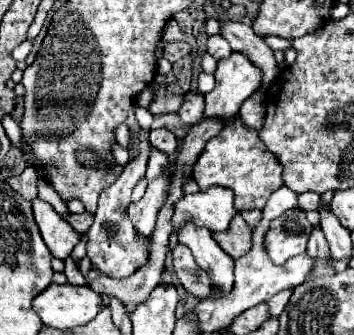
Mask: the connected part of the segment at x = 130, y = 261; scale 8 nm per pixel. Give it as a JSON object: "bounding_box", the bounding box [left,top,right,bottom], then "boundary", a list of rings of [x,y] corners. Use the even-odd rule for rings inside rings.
{"bounding_box":[86,127,150,279],"boundary":[[[140,127],[140,153],[128,161],[128,165],[124,167],[122,175],[100,193],[98,199],[98,209],[96,209],[96,219],[94,225],[86,231],[86,257],[90,259],[92,267],[96,267],[98,271],[102,271],[108,277],[114,279],[124,279],[128,275],[132,275],[134,271],[138,271],[148,257],[148,247],[150,247],[150,239],[142,239],[136,235],[134,225],[128,219],[128,205],[130,205],[130,193],[134,189],[134,185],[138,183],[138,179],[144,175],[146,165],[148,165],[148,151],[150,151],[150,139],[148,139],[148,131]]]}

